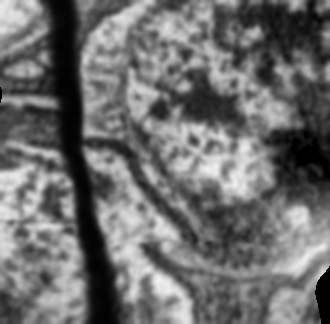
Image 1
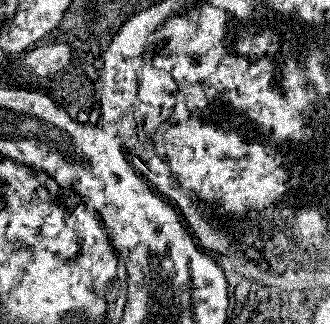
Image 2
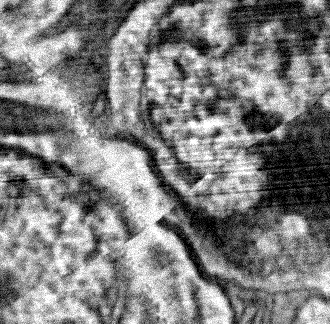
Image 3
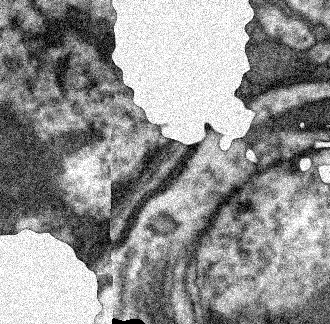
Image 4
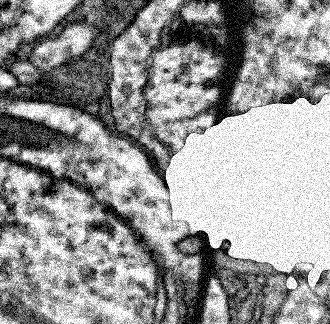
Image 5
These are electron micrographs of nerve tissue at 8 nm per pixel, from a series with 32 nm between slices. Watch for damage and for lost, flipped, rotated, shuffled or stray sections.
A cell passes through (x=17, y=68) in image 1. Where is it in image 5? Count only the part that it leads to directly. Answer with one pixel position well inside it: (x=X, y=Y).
(x=1, y=80)

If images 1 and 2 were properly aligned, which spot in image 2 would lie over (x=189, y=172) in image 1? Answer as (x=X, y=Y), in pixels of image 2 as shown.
(x=200, y=181)

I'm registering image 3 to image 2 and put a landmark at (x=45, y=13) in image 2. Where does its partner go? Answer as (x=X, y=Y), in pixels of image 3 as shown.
(x=51, y=1)

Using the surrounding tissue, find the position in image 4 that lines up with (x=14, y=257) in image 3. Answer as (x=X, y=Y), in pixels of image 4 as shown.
(x=322, y=256)

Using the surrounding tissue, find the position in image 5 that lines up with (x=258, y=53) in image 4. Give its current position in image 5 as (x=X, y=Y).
(x=90, y=72)

